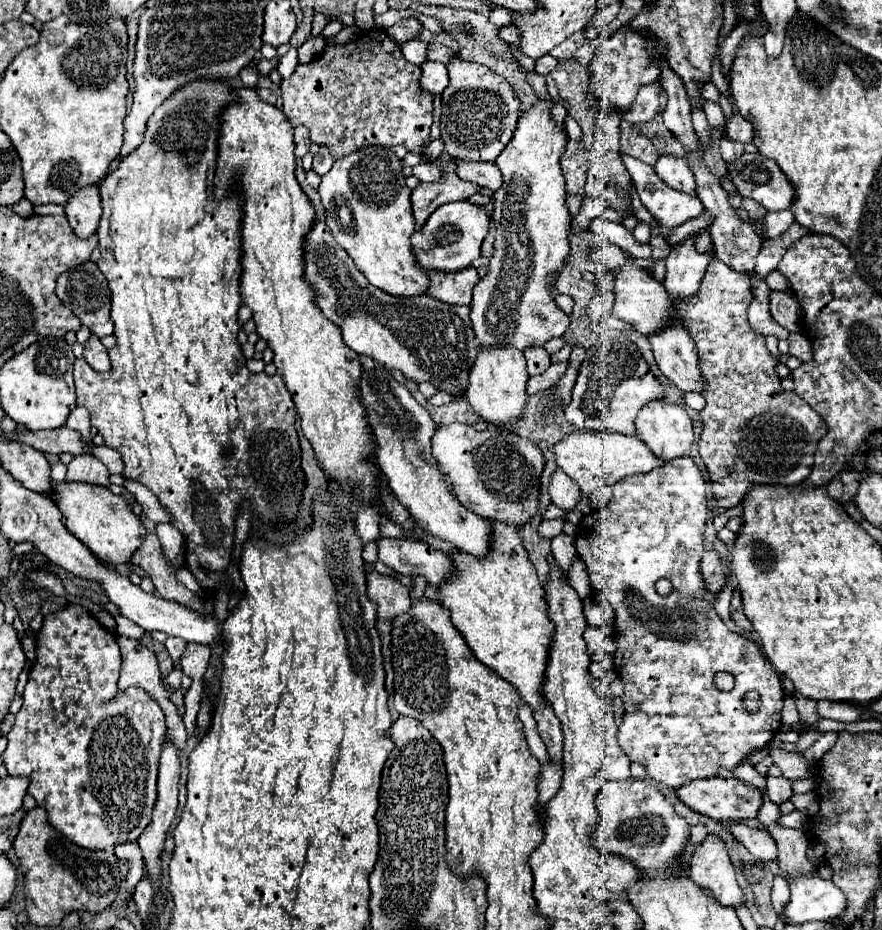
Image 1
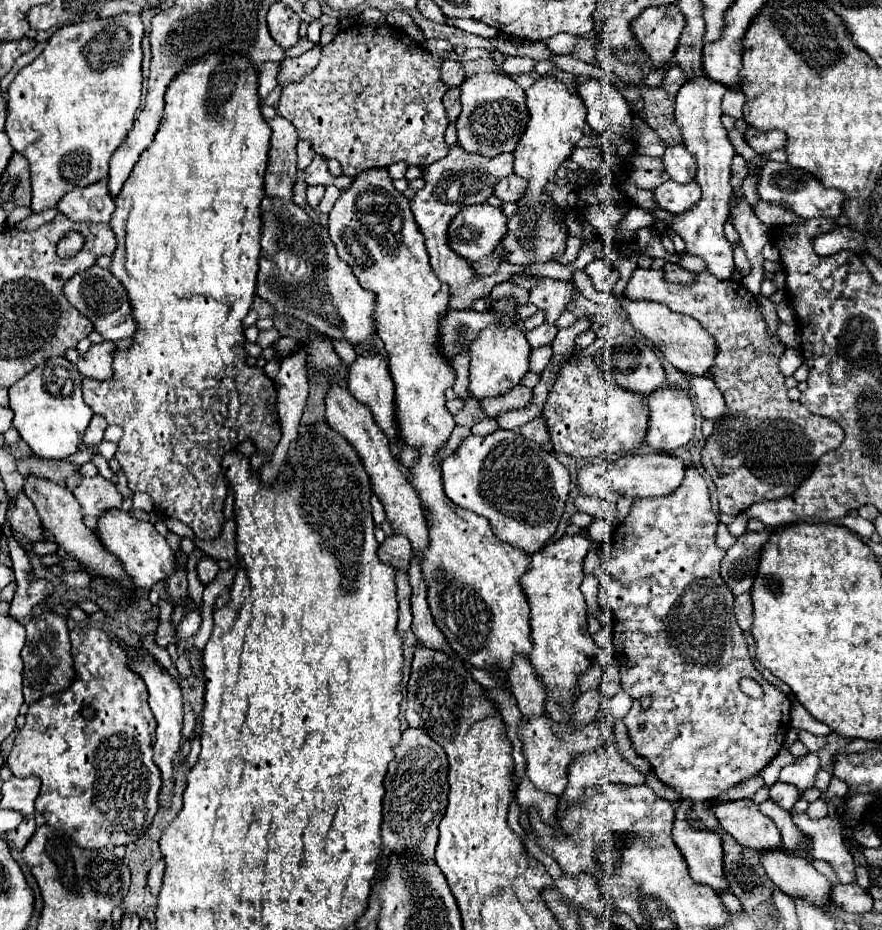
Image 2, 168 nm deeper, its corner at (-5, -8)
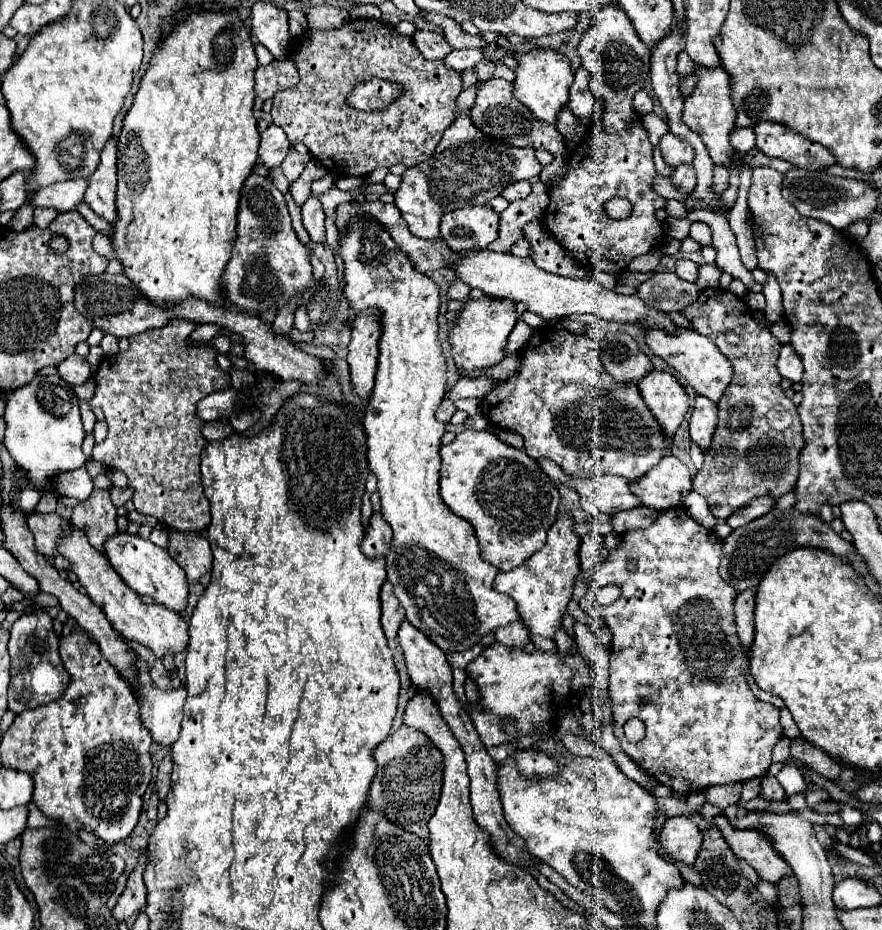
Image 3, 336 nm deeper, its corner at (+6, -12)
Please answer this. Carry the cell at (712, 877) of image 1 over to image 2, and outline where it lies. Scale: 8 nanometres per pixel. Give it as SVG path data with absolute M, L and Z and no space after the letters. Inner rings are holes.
M677 813L675 825L673 825L673 839L677 847L681 849L687 865L689 865L689 875L695 883L709 885L717 893L729 891L729 883L723 871L723 847L721 847L721 837L717 833L711 833L707 829L693 829L689 825L689 819L683 813Z

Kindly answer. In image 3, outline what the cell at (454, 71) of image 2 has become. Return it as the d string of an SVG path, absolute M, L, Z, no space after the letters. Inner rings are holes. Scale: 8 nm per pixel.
M454 49L446 59L444 63L448 65L448 69L456 69L456 71L466 71L466 69L472 69L476 67L476 61L482 59L482 49Z

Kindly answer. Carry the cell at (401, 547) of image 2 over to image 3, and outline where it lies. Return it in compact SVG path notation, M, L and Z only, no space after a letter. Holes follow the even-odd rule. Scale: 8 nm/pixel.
M372 513L368 529L364 533L362 539L362 551L368 557L376 557L376 555L386 555L392 543L392 529L390 525L384 521L382 513Z

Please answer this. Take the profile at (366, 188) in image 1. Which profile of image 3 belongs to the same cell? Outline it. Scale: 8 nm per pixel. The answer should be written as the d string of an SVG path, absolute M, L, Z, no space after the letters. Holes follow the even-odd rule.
M354 221L350 225L348 233L338 239L338 243L340 243L340 257L344 259L344 265L346 265L346 273L344 273L346 289L344 289L344 295L346 295L348 303L356 309L356 315L360 311L364 311L366 307L376 307L382 313L382 337L380 337L378 373L376 373L376 383L374 383L374 389L372 389L372 397L370 397L368 409L364 413L364 429L366 429L366 435L368 435L368 465L370 465L370 471L376 473L376 477L378 477L378 493L380 493L380 501L382 501L382 515L384 515L384 519L390 523L390 527L394 531L394 539L392 539L392 545L390 545L388 555L386 555L388 581L394 585L394 595L400 601L400 605L404 607L408 623L412 623L418 631L422 631L444 653L464 651L464 649L474 647L486 633L492 633L500 625L508 625L508 621L516 621L518 611L516 611L516 603L512 601L512 597L494 591L492 581L494 581L498 569L488 565L480 557L480 545L478 545L478 539L474 535L472 525L468 525L468 521L464 521L462 517L456 517L444 505L444 501L442 501L442 497L438 493L438 489L440 489L440 483L438 483L440 481L440 453L438 451L440 451L440 445L442 445L440 437L446 433L446 425L434 417L434 411L438 409L438 405L442 403L444 393L446 393L446 363L444 363L444 357L442 357L442 347L438 343L438 309L440 309L438 285L432 279L428 279L426 275L414 271L412 261L400 249L396 249L390 233L384 233L384 229L380 229L378 225L372 225L372 221Z

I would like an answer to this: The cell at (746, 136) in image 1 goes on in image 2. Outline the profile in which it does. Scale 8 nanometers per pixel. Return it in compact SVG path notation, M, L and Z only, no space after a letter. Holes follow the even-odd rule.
M745 131L745 141L759 155L767 155L769 151L781 149L785 145L783 133L757 133L757 135L749 135L749 131Z

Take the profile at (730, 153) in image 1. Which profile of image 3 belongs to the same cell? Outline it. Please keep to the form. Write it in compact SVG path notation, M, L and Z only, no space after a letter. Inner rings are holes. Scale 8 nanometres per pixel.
M714 167L714 179L712 179L712 191L716 195L722 195L726 189L728 189L728 177L730 173L726 169L720 169L720 167Z

